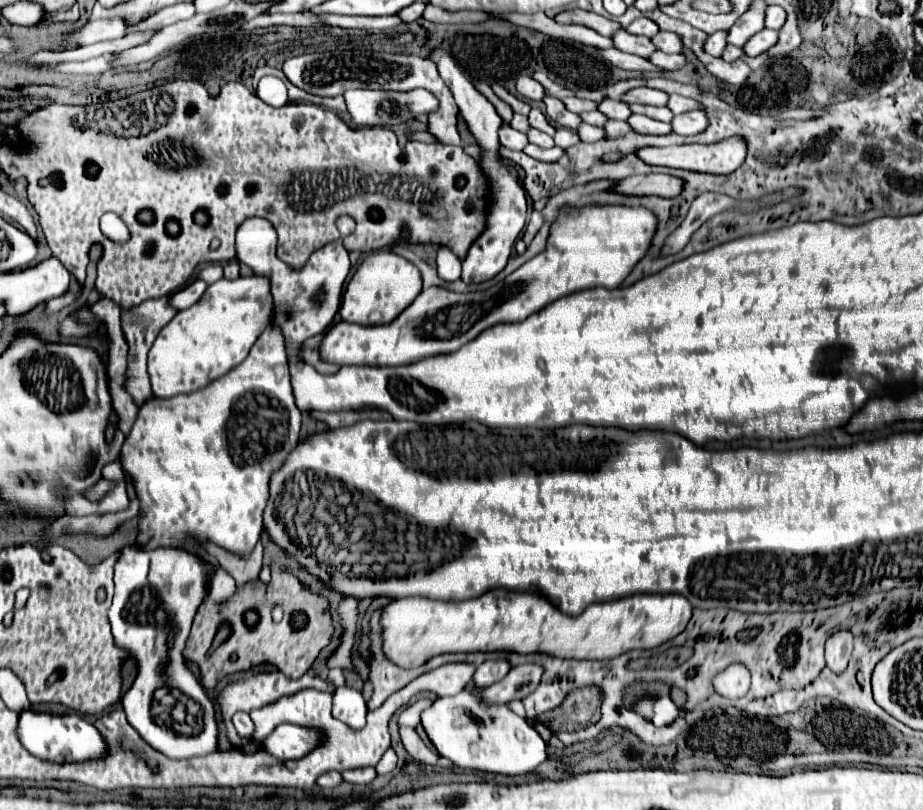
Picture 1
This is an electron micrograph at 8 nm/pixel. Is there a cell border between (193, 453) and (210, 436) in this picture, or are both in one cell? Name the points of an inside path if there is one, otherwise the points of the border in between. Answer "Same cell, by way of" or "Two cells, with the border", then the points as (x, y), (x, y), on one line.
Same cell, by way of (196, 442)

